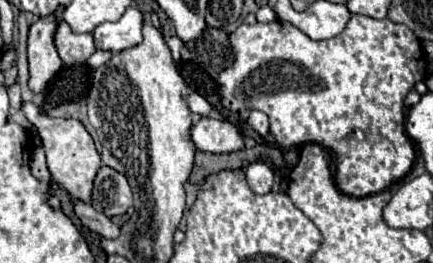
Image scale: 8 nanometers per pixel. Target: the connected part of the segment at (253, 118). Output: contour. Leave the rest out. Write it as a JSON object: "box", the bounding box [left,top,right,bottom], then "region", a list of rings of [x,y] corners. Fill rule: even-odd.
{"box":[248,111,268,137],"region":[[[250,111],[250,117],[248,117],[248,125],[252,129],[256,129],[262,137],[268,133],[268,115],[262,113],[262,111]]]}

